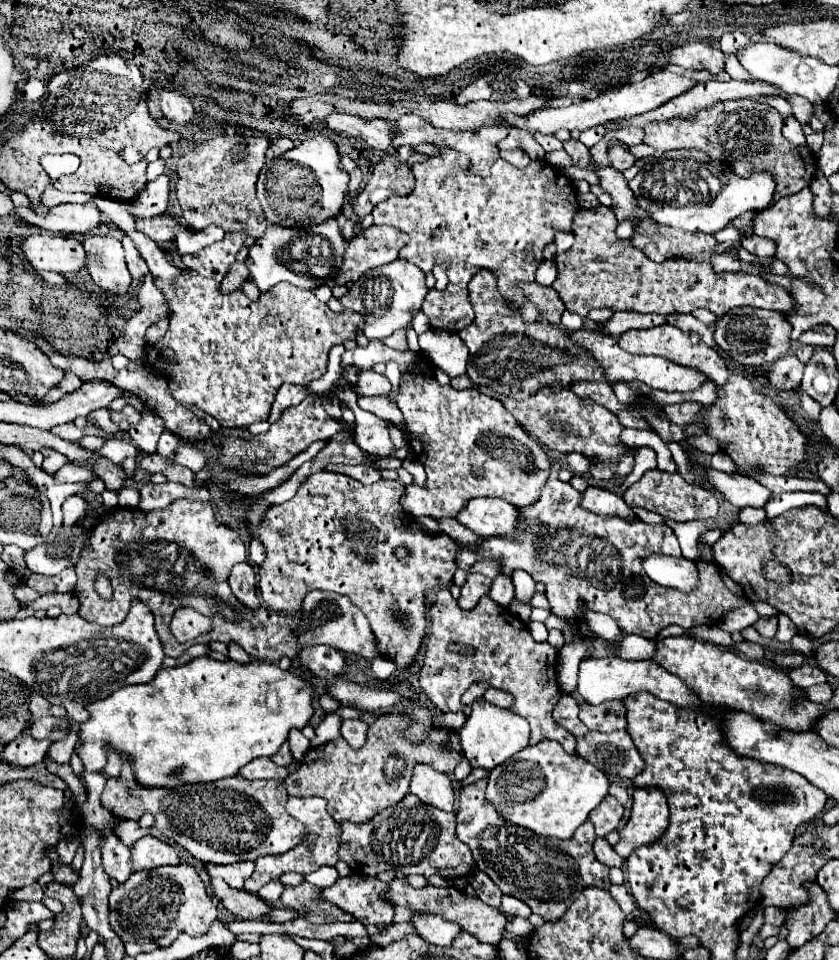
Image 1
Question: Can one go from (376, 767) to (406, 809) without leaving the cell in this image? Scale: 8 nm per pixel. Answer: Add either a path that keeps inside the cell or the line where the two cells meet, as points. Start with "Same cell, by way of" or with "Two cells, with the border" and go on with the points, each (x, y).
Two cells, with the border (339, 824), (343, 824), (343, 822), (364, 824), (366, 821), (371, 821), (384, 809), (396, 806), (410, 792)

